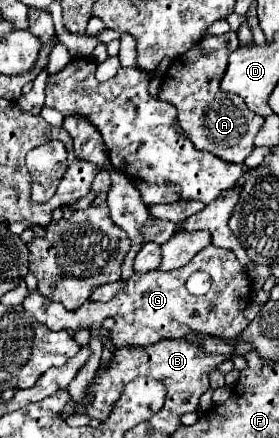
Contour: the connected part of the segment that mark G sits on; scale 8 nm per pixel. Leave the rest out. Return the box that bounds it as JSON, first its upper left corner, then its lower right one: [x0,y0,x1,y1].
[23,244,253,348]

